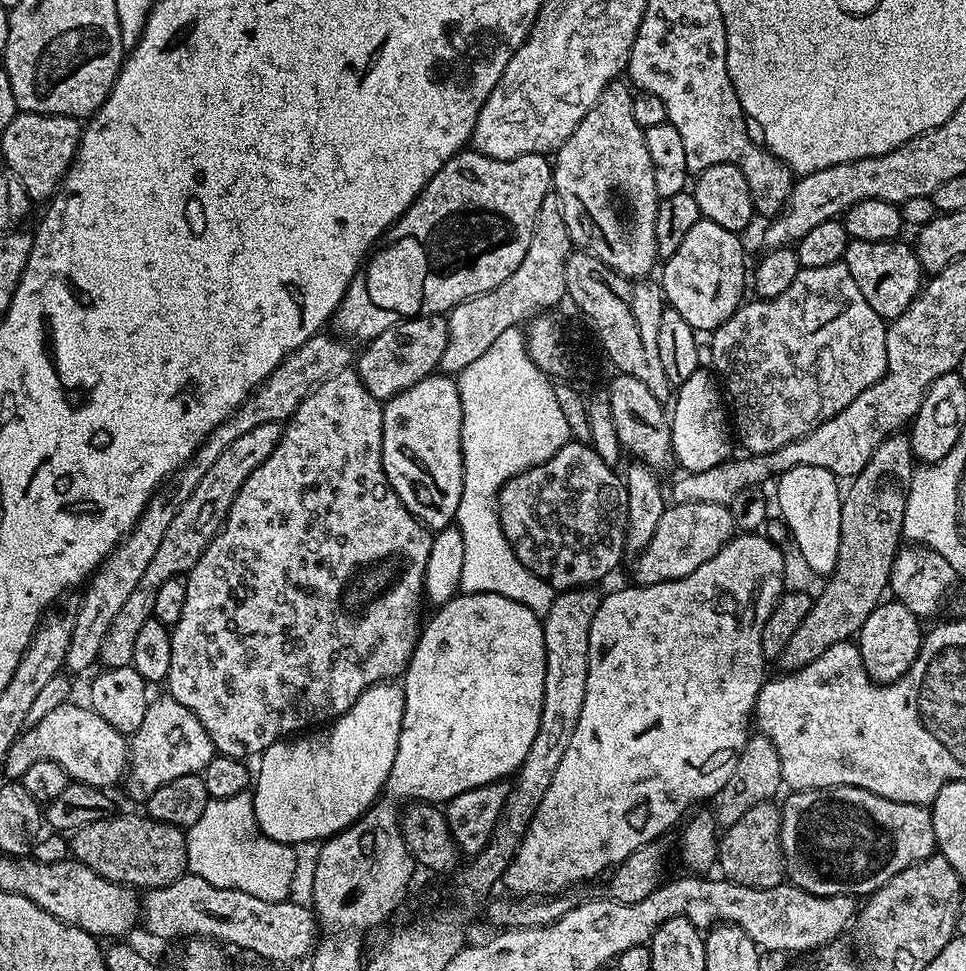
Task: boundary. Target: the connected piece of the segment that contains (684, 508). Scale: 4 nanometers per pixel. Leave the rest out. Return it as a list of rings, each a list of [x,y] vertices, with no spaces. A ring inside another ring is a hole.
[[[686,502],[665,507],[662,518],[658,518],[658,526],[654,529],[650,544],[635,557],[635,583],[647,586],[686,578],[686,574],[694,574],[702,562],[710,562],[710,558],[714,558],[714,554],[718,554],[718,550],[722,550],[722,546],[733,535],[732,509],[727,504]]]

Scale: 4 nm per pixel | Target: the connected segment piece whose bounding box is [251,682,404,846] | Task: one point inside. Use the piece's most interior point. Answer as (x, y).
(312, 791)

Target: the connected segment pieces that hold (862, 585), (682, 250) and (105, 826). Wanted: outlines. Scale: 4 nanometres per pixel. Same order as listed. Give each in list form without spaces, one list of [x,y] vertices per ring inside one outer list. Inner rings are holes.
[[[897,434],[887,436],[882,442],[882,446],[878,446],[878,450],[874,450],[874,454],[870,454],[870,462],[866,462],[866,466],[862,466],[862,470],[857,476],[851,477],[849,484],[852,485],[846,488],[840,501],[842,526],[840,527],[836,569],[823,581],[824,589],[818,594],[815,593],[806,618],[802,618],[802,626],[798,626],[798,630],[794,630],[790,642],[786,642],[786,650],[782,650],[782,654],[778,658],[781,673],[802,670],[806,666],[810,666],[810,662],[814,662],[817,654],[830,650],[830,646],[851,641],[859,633],[866,618],[870,618],[872,611],[885,599],[886,593],[889,591],[890,570],[894,566],[897,552],[902,547],[908,487],[912,481],[913,471],[912,441],[907,435]]]
[[[701,218],[690,229],[690,234],[686,234],[682,246],[674,250],[671,258],[663,261],[665,301],[678,310],[678,314],[682,314],[697,333],[708,334],[722,326],[722,322],[735,314],[745,299],[746,268],[744,272],[744,248],[740,239],[737,233],[718,226],[718,222]]]
[[[113,814],[109,820],[94,822],[89,828],[77,828],[70,836],[70,852],[75,859],[88,864],[102,878],[116,884],[131,886],[136,890],[165,888],[188,872],[188,837],[185,829],[158,822],[147,814],[120,816]]]

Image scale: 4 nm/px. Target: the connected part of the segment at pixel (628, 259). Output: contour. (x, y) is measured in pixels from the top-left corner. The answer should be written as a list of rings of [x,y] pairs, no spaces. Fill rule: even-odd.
[[[620,78],[611,80],[602,90],[598,102],[594,102],[586,118],[578,122],[574,134],[570,134],[570,138],[566,138],[564,145],[554,153],[552,192],[560,204],[566,230],[579,251],[597,256],[618,274],[644,278],[658,264],[654,218],[658,214],[660,200],[656,195],[654,166],[650,162],[650,150],[646,150],[644,129],[634,122],[632,94],[633,89]]]

